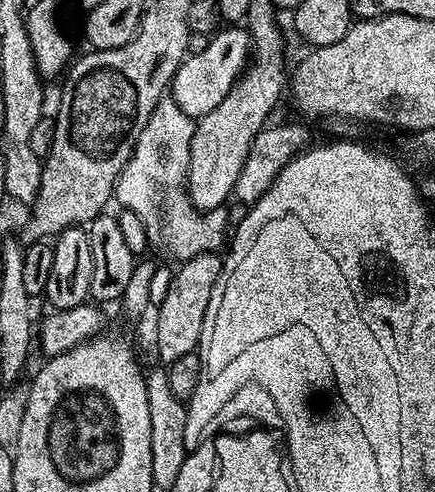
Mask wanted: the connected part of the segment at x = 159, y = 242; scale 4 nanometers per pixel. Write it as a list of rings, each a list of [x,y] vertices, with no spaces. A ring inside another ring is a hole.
[[[172,97],[162,98],[151,112],[135,144],[133,155],[129,157],[129,163],[119,176],[115,191],[116,201],[121,201],[124,209],[135,212],[143,220],[148,245],[153,250],[155,248],[170,254],[176,260],[220,251],[226,245],[227,231],[230,229],[224,209],[197,210],[186,191],[189,141],[195,131],[195,119],[187,116],[187,112],[183,112],[183,108],[179,108]]]

